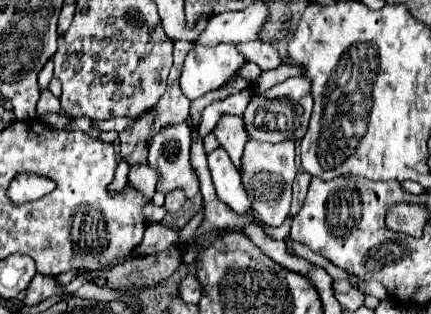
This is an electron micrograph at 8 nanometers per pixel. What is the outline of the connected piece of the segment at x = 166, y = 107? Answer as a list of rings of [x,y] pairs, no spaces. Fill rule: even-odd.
[[[175,42],[175,50],[173,50],[175,60],[169,72],[169,84],[167,84],[163,98],[155,106],[157,112],[155,112],[155,126],[151,130],[151,136],[157,134],[167,124],[181,124],[189,118],[189,102],[187,98],[183,98],[183,92],[179,88],[181,66],[189,50],[191,50],[191,42]]]

